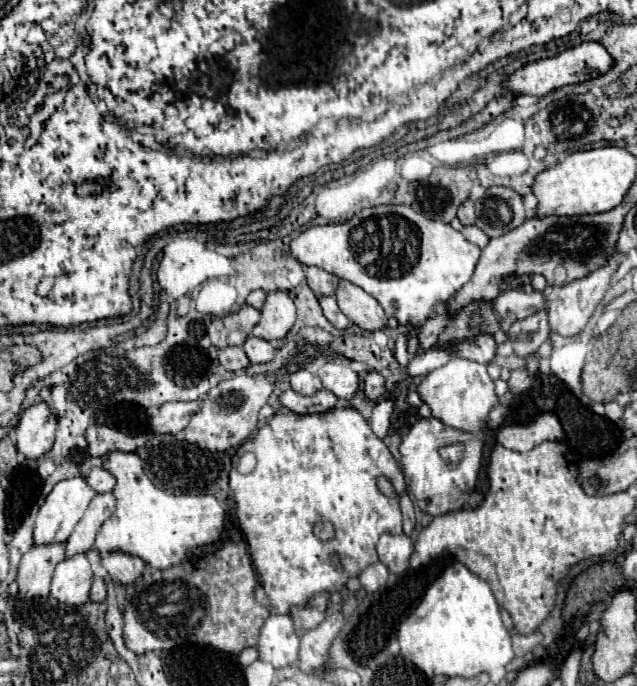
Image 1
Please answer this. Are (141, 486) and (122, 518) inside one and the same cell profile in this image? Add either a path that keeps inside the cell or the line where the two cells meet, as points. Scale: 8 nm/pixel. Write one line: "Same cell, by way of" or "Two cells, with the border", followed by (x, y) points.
Same cell, by way of (141, 505)

